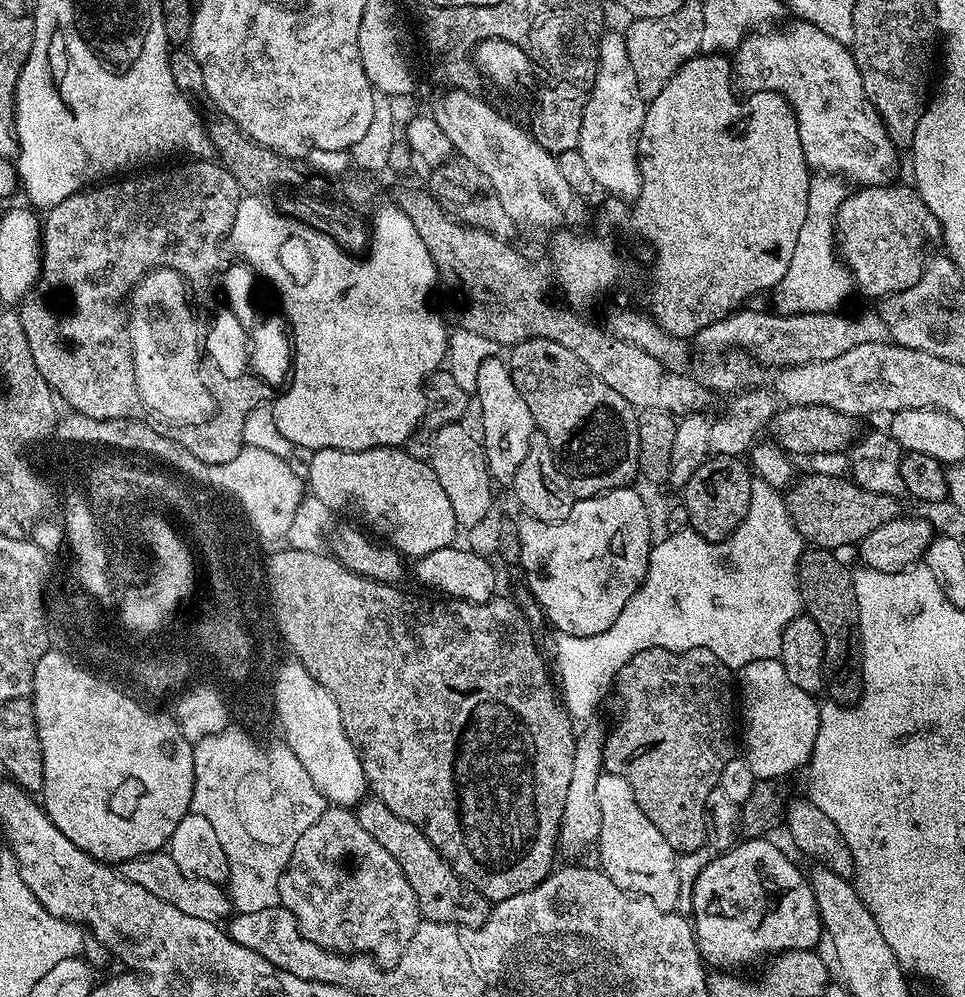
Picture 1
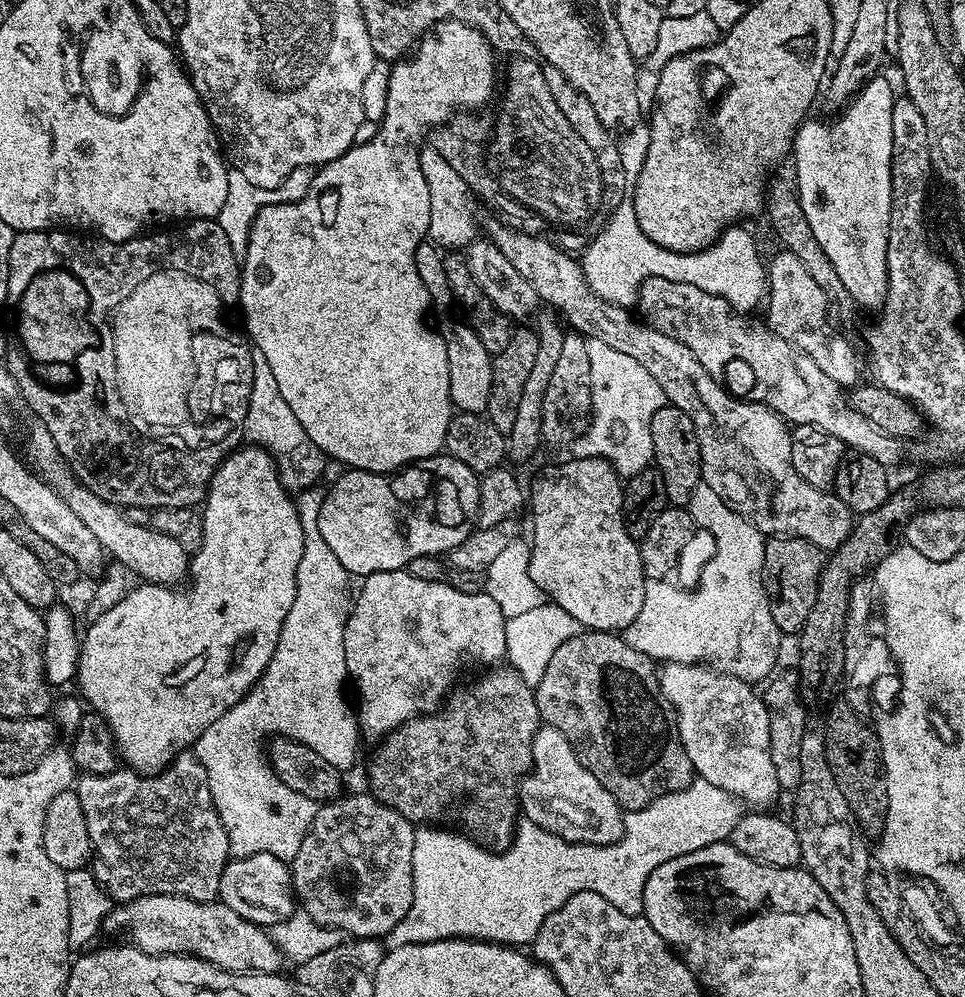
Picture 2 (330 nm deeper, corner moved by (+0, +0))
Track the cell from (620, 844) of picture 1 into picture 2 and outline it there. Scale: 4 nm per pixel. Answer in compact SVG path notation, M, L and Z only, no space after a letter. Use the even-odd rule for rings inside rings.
M540 726L537 727L530 741L530 747L532 747L532 752L530 748L530 771L518 784L518 804L522 809L523 819L542 826L548 832L558 834L563 840L568 840L572 844L613 844L618 842L624 836L625 813L618 801L604 789L602 782L598 782L598 778L594 778L592 771L576 759L572 744L566 737L556 728Z

